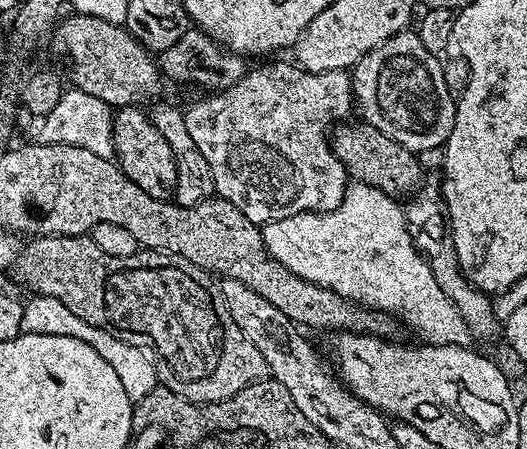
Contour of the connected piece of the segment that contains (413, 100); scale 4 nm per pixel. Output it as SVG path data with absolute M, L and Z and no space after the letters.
M407 31L392 35L380 47L376 47L364 59L360 59L352 70L352 84L357 108L362 108L361 117L365 124L376 127L388 139L396 139L400 147L408 147L408 151L421 155L429 149L442 149L448 135L452 135L454 126L454 111L456 108L455 94L450 94L448 75L442 69L442 64L424 47L417 32Z

